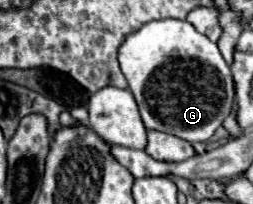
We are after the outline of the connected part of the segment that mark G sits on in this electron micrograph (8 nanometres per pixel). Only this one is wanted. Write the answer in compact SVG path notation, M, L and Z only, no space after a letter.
M161 19L161 21L149 21L139 31L131 33L119 49L119 63L121 71L129 81L129 91L133 93L141 119L147 129L163 131L175 137L181 137L189 143L195 141L209 141L215 129L223 123L223 119L231 113L233 105L233 77L231 69L225 63L217 43L201 35L191 23L179 21L179 19Z

